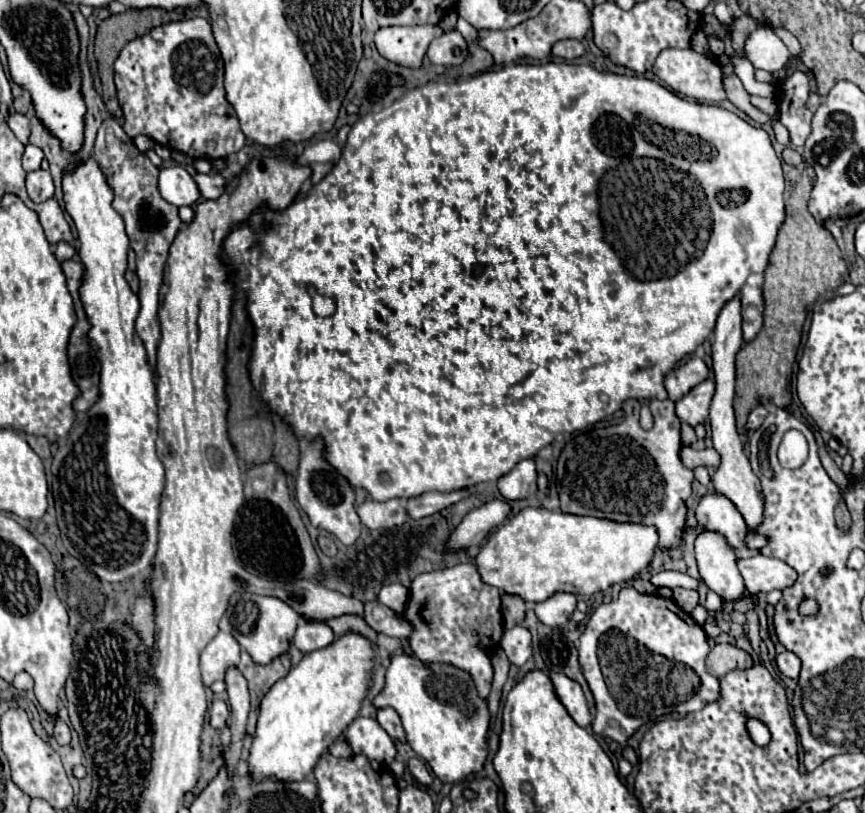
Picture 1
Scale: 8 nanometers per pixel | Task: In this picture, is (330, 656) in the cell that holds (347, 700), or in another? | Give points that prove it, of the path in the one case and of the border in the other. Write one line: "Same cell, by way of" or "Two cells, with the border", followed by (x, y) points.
Same cell, by way of (333, 698)

